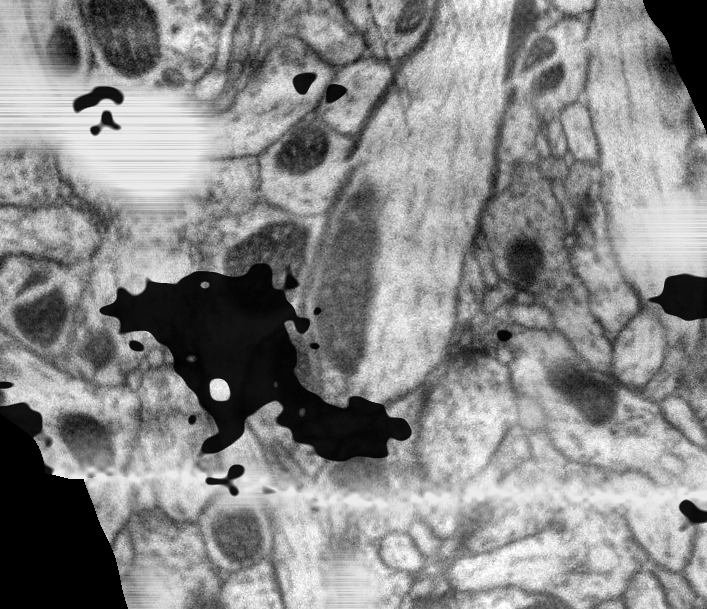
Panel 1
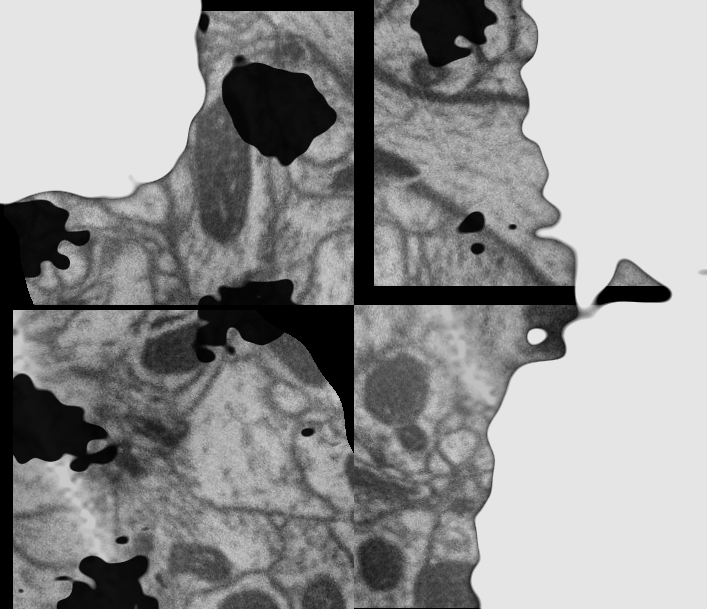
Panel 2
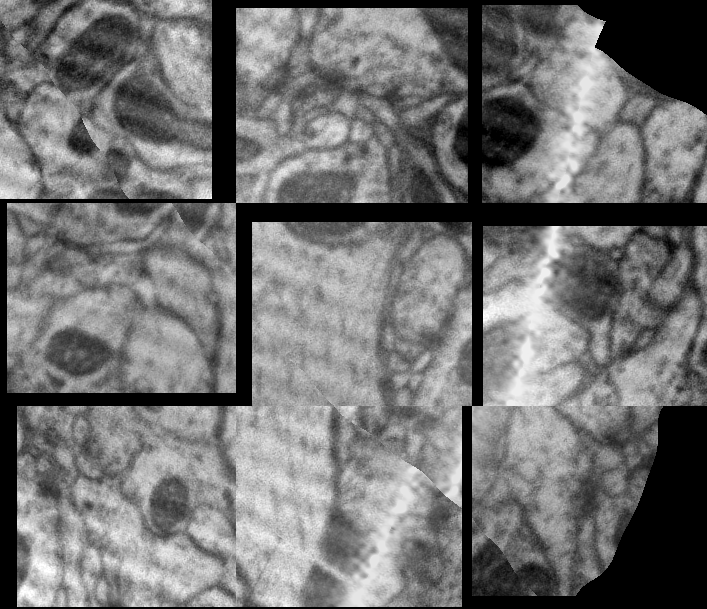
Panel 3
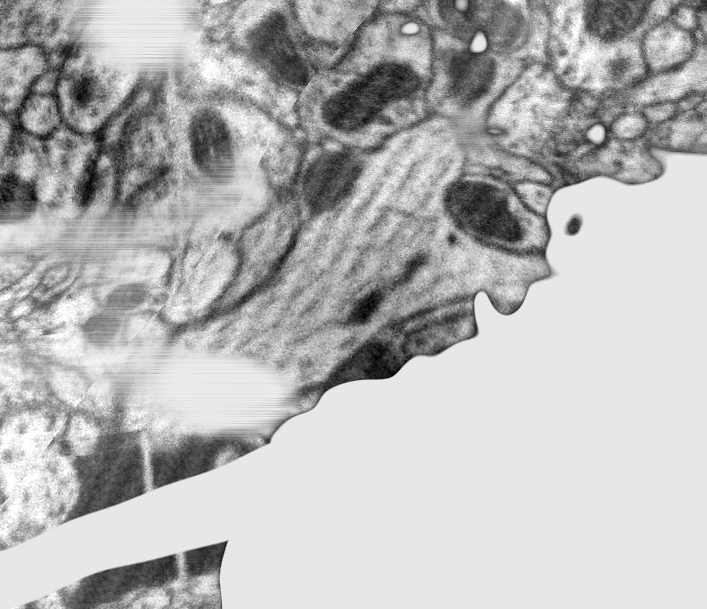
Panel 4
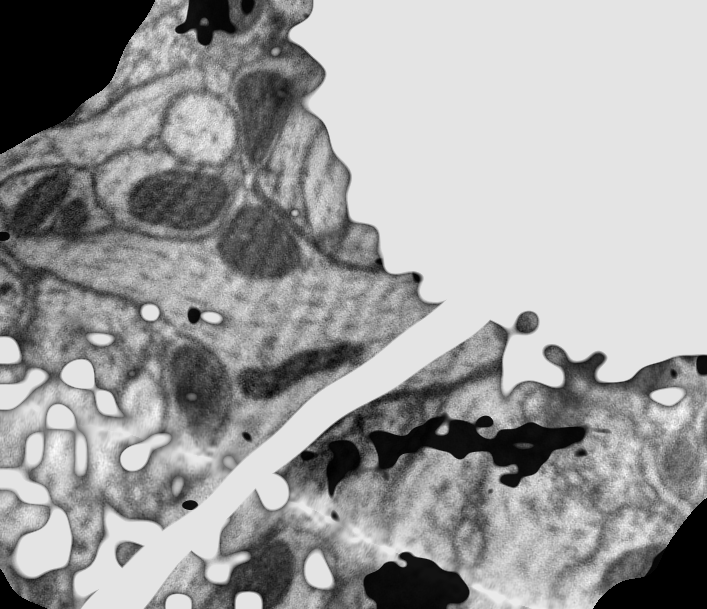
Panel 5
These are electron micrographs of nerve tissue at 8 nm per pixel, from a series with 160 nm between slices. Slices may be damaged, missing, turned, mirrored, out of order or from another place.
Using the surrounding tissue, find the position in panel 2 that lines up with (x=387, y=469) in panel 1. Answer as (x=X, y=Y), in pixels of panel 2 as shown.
(x=375, y=401)

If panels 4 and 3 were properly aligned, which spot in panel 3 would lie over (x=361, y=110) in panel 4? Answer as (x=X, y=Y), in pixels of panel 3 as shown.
(x=103, y=188)

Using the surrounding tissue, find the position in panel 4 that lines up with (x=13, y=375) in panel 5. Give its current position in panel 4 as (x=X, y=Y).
(x=616, y=122)

